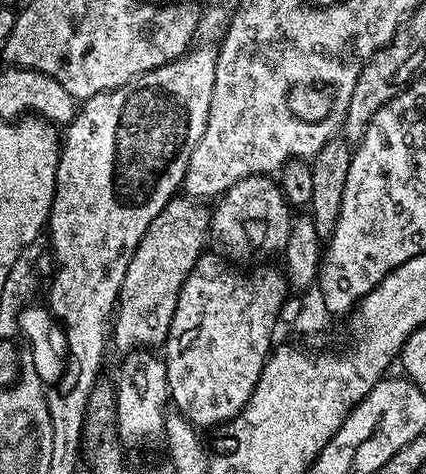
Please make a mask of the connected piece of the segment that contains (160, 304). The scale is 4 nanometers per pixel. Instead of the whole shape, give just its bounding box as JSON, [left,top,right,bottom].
[112,198,211,354]

